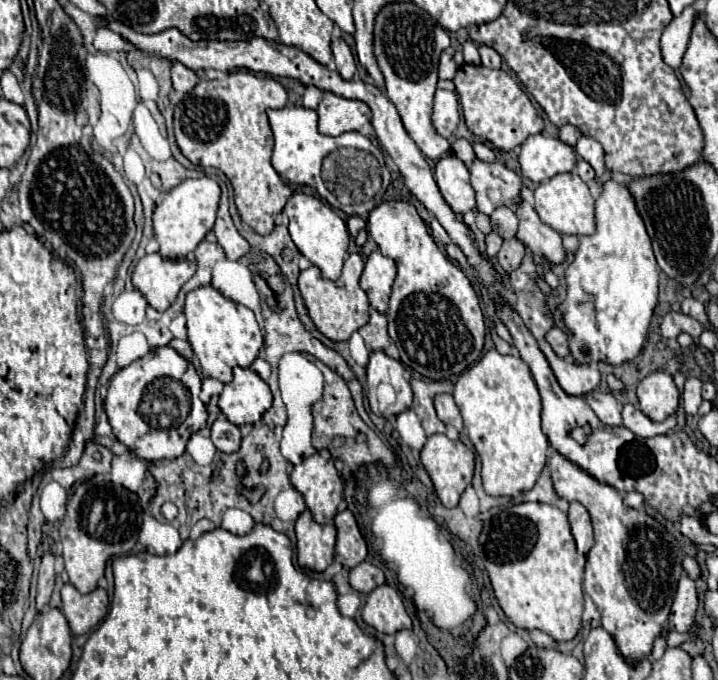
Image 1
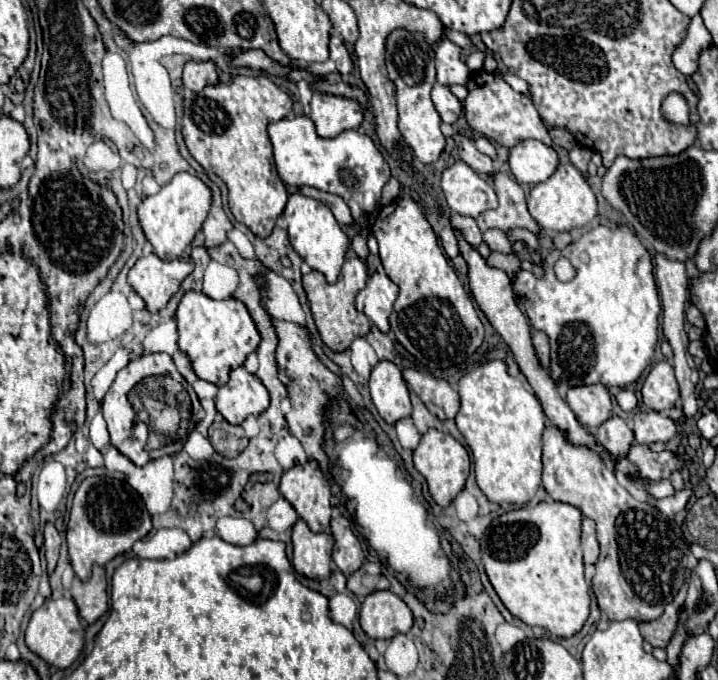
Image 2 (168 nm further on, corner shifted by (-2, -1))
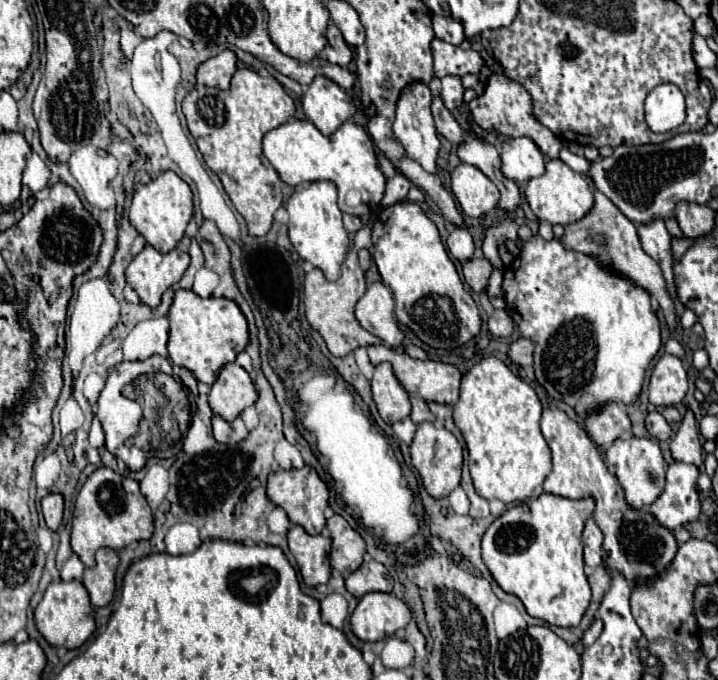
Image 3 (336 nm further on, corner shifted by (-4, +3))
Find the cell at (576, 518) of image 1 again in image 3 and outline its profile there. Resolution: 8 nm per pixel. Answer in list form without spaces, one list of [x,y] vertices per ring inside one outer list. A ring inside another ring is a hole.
[[[589,518],[585,522],[583,530],[583,544],[585,544],[585,564],[591,568],[597,568],[603,558],[601,558],[601,544],[603,544],[603,534],[597,528],[597,524]]]

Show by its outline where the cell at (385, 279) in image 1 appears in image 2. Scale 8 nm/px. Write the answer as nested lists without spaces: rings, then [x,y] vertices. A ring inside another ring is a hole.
[[[375,272],[369,276],[367,286],[357,294],[355,308],[363,312],[369,322],[381,332],[389,332],[389,314],[397,298],[397,286],[385,276],[385,272]]]

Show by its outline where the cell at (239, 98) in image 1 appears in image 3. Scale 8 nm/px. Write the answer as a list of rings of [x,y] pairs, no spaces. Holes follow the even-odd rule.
[[[243,68],[233,74],[227,90],[193,88],[183,100],[183,112],[199,152],[219,176],[235,210],[245,218],[249,234],[265,236],[271,230],[275,210],[283,204],[283,192],[279,174],[273,170],[273,176],[267,176],[261,140],[265,132],[285,124],[295,114],[293,98],[273,76],[263,78],[255,70]]]

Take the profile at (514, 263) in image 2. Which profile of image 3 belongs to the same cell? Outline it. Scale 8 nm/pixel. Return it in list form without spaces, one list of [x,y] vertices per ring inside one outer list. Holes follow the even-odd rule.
[[[473,258],[463,262],[463,276],[465,282],[475,290],[483,292],[487,286],[487,278],[493,272],[493,264],[487,258]]]

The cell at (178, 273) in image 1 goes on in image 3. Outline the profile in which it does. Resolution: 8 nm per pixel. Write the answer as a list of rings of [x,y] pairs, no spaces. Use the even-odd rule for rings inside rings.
[[[145,246],[141,254],[127,266],[127,282],[139,294],[141,302],[155,308],[161,304],[161,296],[167,288],[177,284],[189,268],[189,254],[173,250],[169,254],[157,252],[153,246]]]

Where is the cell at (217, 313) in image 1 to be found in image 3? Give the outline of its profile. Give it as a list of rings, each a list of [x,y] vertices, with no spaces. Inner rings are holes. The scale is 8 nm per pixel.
[[[177,290],[169,310],[169,358],[185,366],[199,382],[213,384],[221,368],[235,362],[237,354],[249,346],[249,326],[241,308],[229,298],[201,298],[193,290]]]

